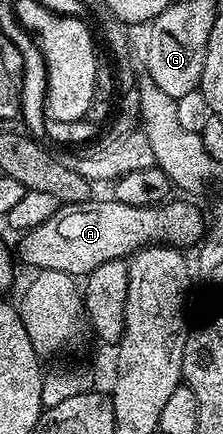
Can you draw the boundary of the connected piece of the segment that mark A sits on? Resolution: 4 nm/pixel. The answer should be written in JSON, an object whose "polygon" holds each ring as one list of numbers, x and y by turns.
{"polygon":[[92,199,86,205,60,211,20,236,23,238,19,241,19,253,17,249,18,260,32,265,35,271,65,271,65,275,83,279,101,267,101,263,122,261,148,246,160,243,174,247,194,246,205,233,203,217,197,206,175,200,168,200,162,205,133,207,114,199]]}

